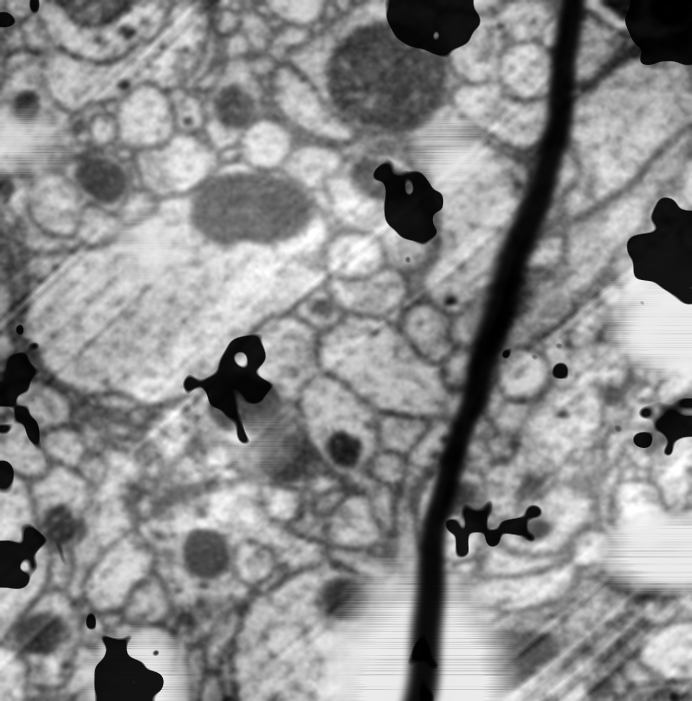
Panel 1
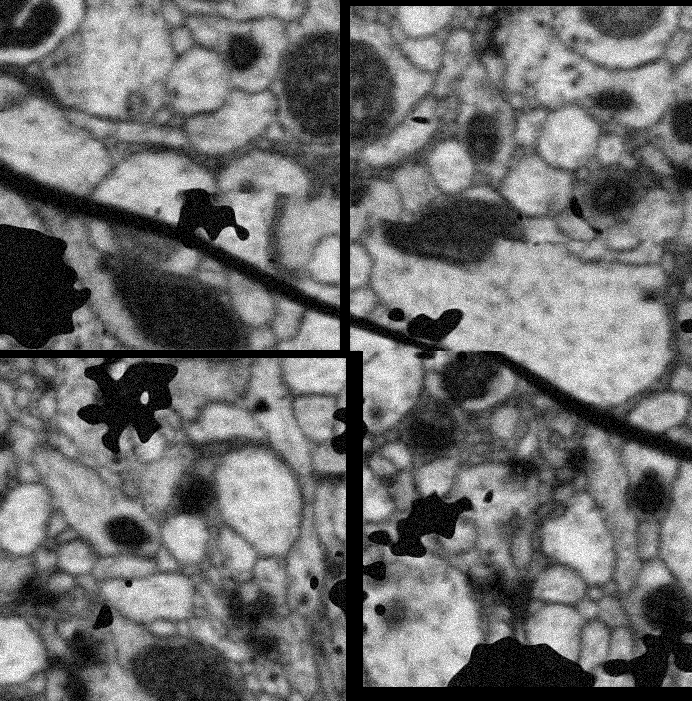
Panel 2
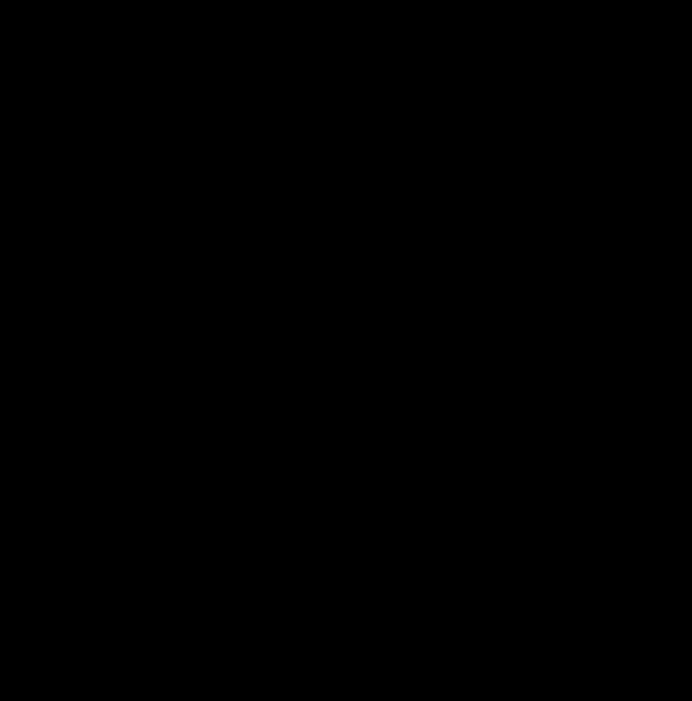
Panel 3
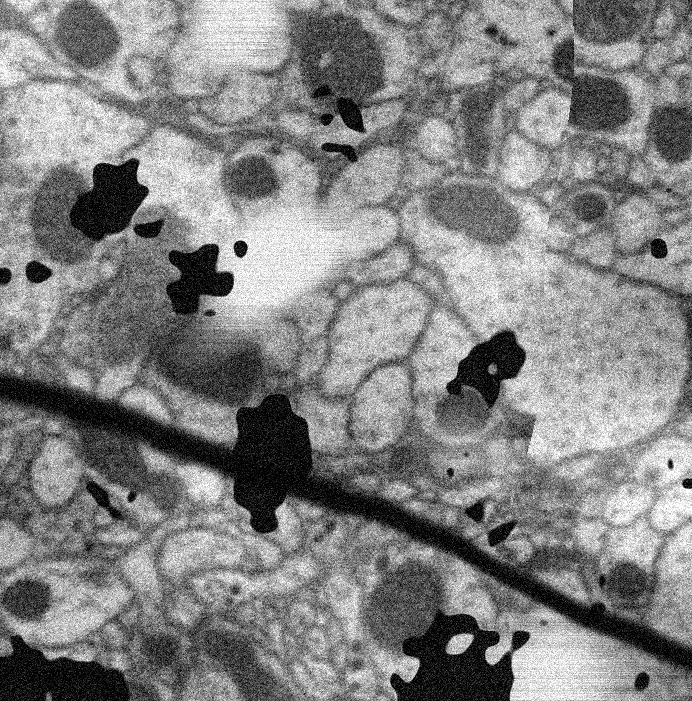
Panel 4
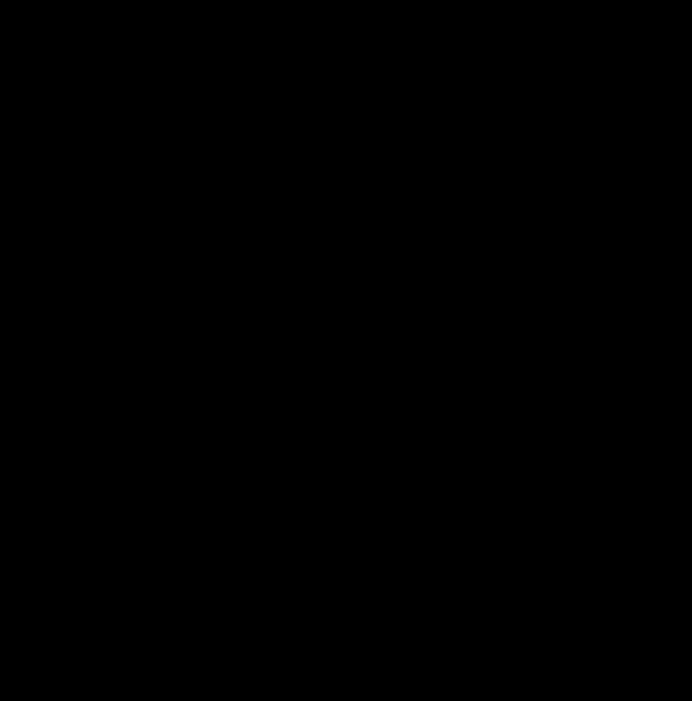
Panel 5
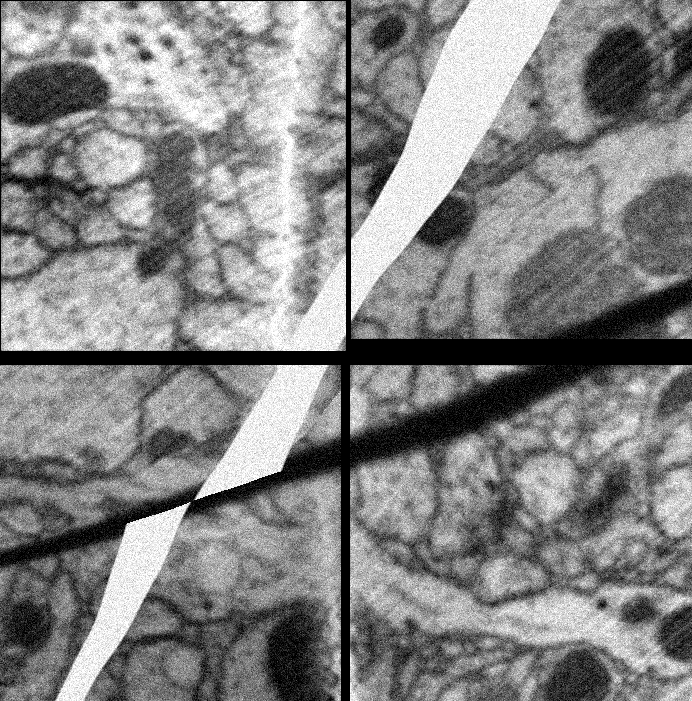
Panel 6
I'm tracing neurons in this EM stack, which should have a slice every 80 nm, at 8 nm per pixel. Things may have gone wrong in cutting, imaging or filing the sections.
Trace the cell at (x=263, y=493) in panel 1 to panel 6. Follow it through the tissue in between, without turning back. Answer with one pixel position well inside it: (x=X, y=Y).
(x=293, y=497)

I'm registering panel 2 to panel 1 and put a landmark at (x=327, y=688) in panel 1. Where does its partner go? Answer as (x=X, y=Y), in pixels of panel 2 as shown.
(x=394, y=662)

